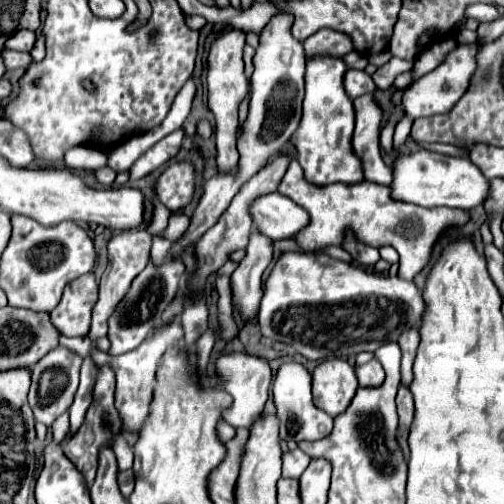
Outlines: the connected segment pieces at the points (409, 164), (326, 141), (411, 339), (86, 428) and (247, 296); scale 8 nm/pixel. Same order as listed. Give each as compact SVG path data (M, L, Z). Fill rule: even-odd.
M420 149L412 155L398 153L394 157L394 181L390 185L392 197L408 201L420 207L452 207L452 209L474 209L484 205L490 197L490 187L482 171L466 157L450 157Z
M314 57L306 61L306 97L302 119L288 141L296 149L298 161L304 169L304 179L318 187L364 181L362 161L352 153L354 147L350 147L354 133L354 107L342 85L344 71L346 65L338 57Z
M410 329L406 333L402 333L400 337L400 347L402 347L402 385L410 387L412 381L412 365L414 365L414 357L420 345L420 335L418 329Z
M100 367L100 375L94 387L94 401L86 413L84 425L78 429L78 433L64 445L66 457L76 465L76 469L86 477L88 487L94 483L96 467L98 467L98 449L102 443L112 443L112 435L122 429L118 411L114 409L114 371L110 367Z
M252 229L246 257L232 273L232 301L240 305L242 317L250 321L262 299L262 273L274 261L274 241Z

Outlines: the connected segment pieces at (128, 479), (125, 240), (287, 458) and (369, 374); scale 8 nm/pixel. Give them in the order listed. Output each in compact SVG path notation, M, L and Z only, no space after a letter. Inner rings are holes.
M128 469L128 471L122 471L120 475L118 475L118 483L120 483L120 491L122 491L122 495L124 497L130 497L130 493L134 491L134 471L132 469Z
M132 229L132 231L118 233L110 239L110 243L108 243L108 259L110 261L100 279L100 299L92 311L92 325L90 325L90 333L88 333L92 347L96 347L96 341L100 337L106 337L106 321L110 319L110 313L114 313L118 301L122 301L122 297L126 295L126 289L130 289L130 281L134 281L134 277L148 265L152 237L154 235L148 233L146 229Z
M300 449L286 451L282 455L282 477L298 479L306 471L306 465L310 465L310 457L306 453L302 453Z
M376 357L368 361L366 365L356 367L356 375L358 375L358 383L364 387L376 387L384 381L384 369Z

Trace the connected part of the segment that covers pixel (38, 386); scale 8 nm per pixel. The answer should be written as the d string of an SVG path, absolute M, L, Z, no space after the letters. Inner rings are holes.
M56 347L54 351L50 351L44 359L40 359L32 367L32 385L30 385L28 401L30 401L30 409L32 409L36 421L44 423L46 427L52 427L56 417L60 417L64 411L68 411L68 407L74 401L76 389L78 389L80 365L82 365L80 355L76 355L74 351L70 351L66 347Z

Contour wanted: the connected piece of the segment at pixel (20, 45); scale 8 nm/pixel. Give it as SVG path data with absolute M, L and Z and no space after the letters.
M20 29L18 33L14 33L8 41L6 41L6 49L14 49L14 51L30 51L34 47L36 41L36 33L28 31L28 29Z

